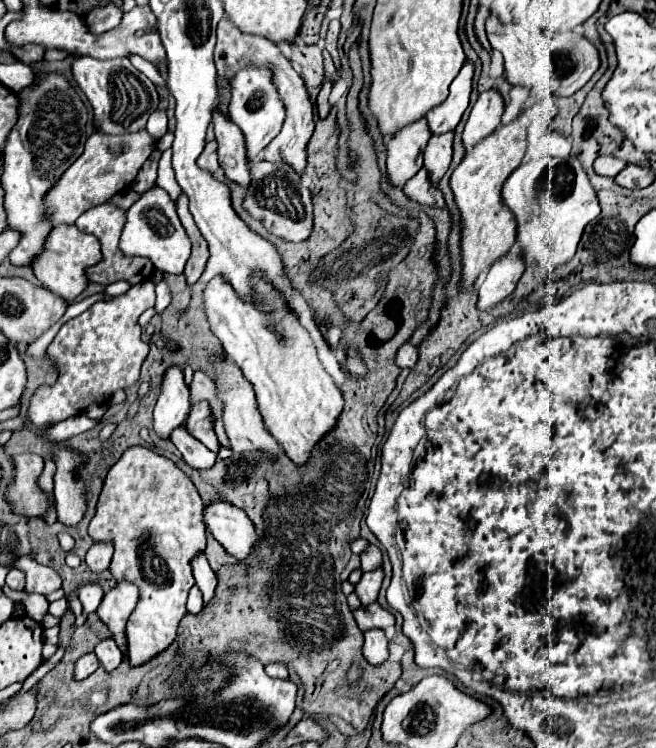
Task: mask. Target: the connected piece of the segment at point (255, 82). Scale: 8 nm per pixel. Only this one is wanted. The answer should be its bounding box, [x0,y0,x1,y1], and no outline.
[231,65,285,159]

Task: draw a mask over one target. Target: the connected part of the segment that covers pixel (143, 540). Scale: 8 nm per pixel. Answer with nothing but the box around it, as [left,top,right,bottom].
[89,447,205,667]

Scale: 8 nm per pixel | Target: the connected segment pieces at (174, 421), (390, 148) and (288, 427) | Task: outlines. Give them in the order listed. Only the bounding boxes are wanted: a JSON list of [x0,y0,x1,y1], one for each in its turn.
[[153,367,191,439],[387,119,431,185],[205,277,343,465]]

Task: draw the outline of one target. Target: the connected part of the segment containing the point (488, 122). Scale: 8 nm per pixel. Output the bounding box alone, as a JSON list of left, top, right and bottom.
[463,89,505,151]

